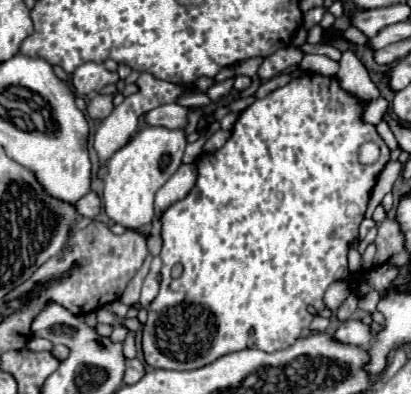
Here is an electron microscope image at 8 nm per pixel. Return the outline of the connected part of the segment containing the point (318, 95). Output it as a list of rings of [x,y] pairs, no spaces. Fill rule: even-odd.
[[[306,74],[302,78],[288,82],[286,86],[270,92],[266,98],[256,100],[252,106],[248,106],[236,120],[230,140],[220,150],[198,156],[196,186],[192,188],[192,192],[186,198],[172,204],[162,216],[162,240],[164,240],[162,252],[160,252],[162,288],[160,288],[158,296],[152,300],[152,304],[148,306],[148,320],[142,328],[142,350],[144,350],[146,364],[150,364],[152,368],[164,368],[164,370],[196,370],[196,368],[212,364],[220,356],[226,356],[230,352],[238,352],[244,348],[258,348],[264,352],[282,350],[282,348],[292,346],[298,340],[302,328],[310,326],[310,322],[314,318],[310,308],[314,308],[316,312],[322,312],[326,308],[324,292],[334,280],[348,276],[348,270],[346,270],[348,248],[358,238],[358,226],[366,212],[366,206],[370,200],[370,190],[374,188],[380,170],[384,168],[384,164],[390,158],[390,150],[384,144],[384,140],[378,136],[376,128],[362,120],[362,106],[364,104],[360,100],[346,94],[338,86],[336,78],[328,78],[328,76],[320,76],[320,74]],[[368,140],[372,140],[380,146],[380,158],[378,158],[378,162],[374,162],[370,166],[358,162],[358,148],[360,148],[360,144],[364,144]],[[174,264],[184,266],[180,278],[172,278]]]

